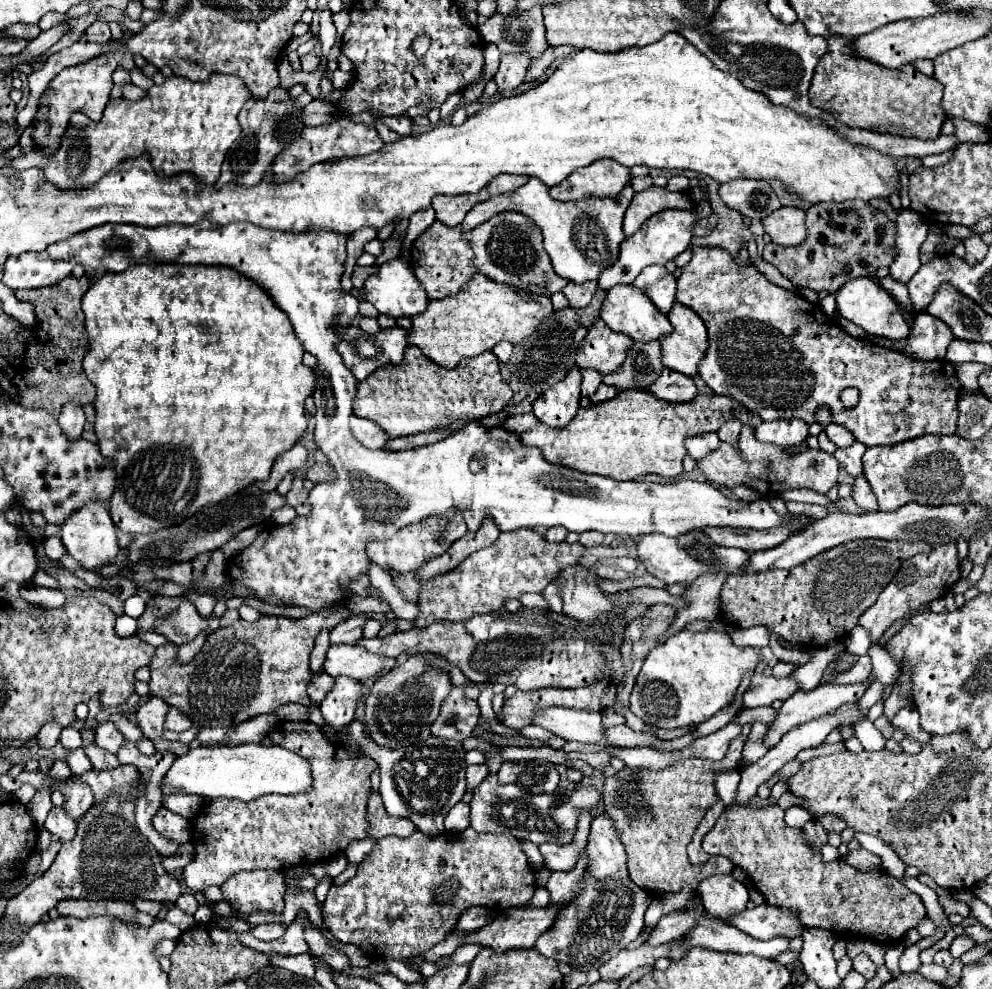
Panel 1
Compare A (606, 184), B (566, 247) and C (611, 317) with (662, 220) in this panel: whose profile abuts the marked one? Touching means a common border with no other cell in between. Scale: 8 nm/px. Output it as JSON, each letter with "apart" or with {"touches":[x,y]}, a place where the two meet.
{"A":"apart","B":{"touches":[615,263]},"C":{"touches":[617,285]}}

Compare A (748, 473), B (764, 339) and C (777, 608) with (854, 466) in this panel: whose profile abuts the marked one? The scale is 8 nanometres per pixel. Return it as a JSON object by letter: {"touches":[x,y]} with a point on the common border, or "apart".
{"A":{"touches":[836,459]},"B":{"touches":[862,443]},"C":"apart"}

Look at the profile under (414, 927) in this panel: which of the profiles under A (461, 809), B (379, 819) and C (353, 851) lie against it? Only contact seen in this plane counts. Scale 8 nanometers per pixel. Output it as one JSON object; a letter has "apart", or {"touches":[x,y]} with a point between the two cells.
{"A":{"touches":[457,831]},"B":{"touches":[396,835]},"C":{"touches":[368,854]}}

